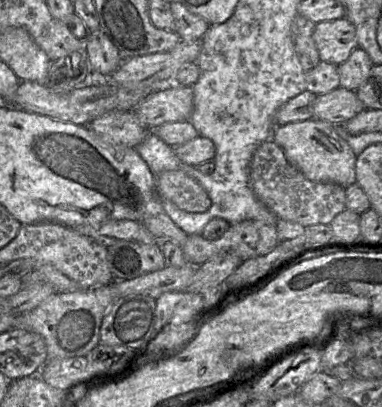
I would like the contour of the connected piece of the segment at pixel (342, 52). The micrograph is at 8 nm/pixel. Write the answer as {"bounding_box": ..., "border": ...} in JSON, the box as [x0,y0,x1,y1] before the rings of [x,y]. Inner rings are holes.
{"bounding_box":[312,18,358,66],"border":[[[346,18],[317,23],[312,37],[320,61],[336,66],[345,62],[358,47],[356,29]]]}

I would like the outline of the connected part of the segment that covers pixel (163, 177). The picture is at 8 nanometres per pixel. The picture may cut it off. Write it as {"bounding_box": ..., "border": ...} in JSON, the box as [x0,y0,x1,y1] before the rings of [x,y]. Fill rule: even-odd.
{"bounding_box":[155,170,211,213],"border":[[[180,170],[164,171],[155,176],[155,180],[160,198],[172,202],[183,211],[203,213],[211,206],[204,188]]]}

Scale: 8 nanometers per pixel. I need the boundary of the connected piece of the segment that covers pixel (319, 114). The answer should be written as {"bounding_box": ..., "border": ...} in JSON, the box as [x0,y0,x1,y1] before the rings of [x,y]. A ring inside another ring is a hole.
{"bounding_box":[312,87,365,125],"border":[[[342,87],[316,95],[312,108],[312,119],[319,119],[332,125],[344,124],[365,109],[355,91]]]}

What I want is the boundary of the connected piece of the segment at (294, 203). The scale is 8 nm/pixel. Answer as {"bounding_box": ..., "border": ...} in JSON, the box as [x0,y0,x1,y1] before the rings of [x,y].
{"bounding_box":[250,139,347,227],"border":[[[271,139],[259,145],[253,153],[250,182],[256,198],[274,212],[278,219],[295,222],[303,227],[330,224],[336,215],[347,209],[343,186],[307,179],[287,161],[283,150]]]}

